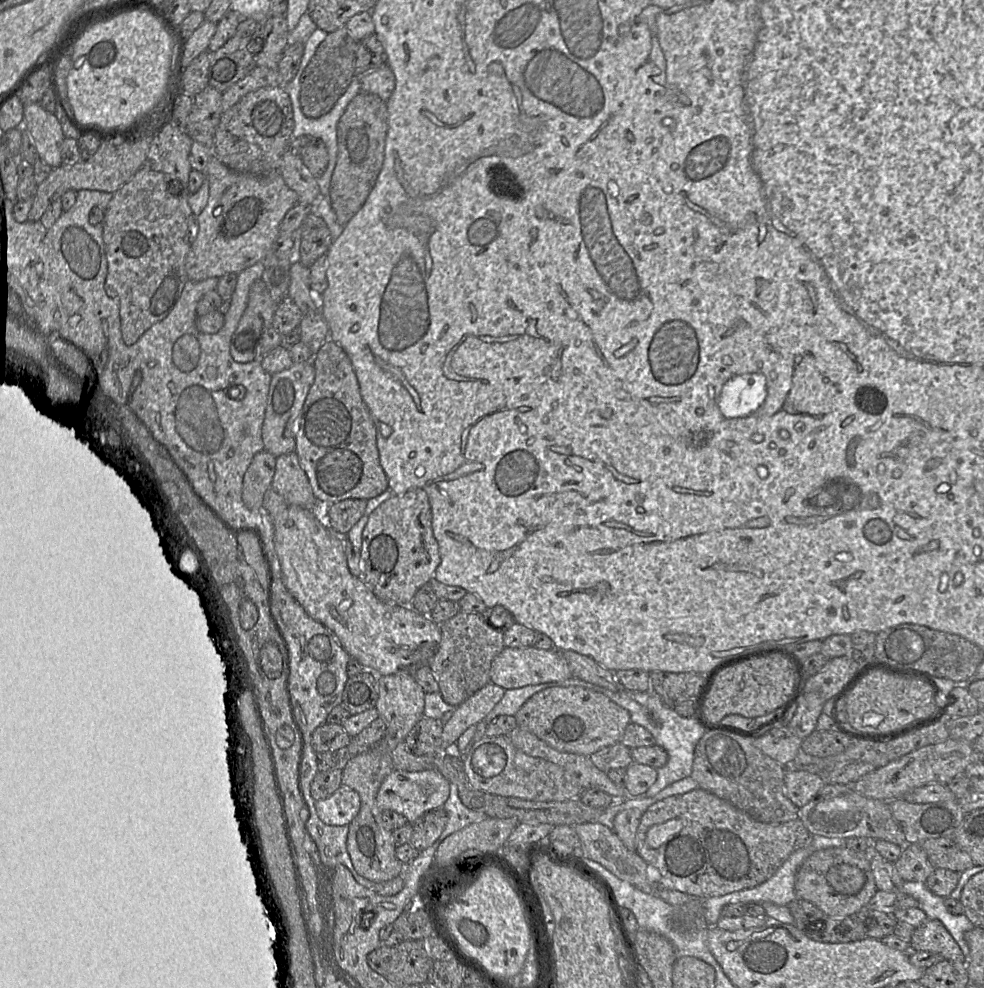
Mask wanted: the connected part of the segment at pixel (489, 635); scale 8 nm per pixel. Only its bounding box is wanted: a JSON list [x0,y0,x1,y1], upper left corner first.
[429,611,505,707]

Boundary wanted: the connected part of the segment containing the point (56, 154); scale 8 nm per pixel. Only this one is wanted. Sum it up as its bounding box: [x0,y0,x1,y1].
[23,103,65,168]

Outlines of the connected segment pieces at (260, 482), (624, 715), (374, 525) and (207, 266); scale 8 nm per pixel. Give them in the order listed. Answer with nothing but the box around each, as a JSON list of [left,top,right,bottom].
[[242,450,276,509],[515,686,631,756],[360,489,441,605],[186,155,298,281]]

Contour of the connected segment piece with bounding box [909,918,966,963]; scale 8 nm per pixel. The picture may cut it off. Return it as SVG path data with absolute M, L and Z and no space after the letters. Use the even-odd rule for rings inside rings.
M927 918L921 925L915 928L909 943L911 951L927 951L943 956L945 960L966 963L966 958L946 927L937 919Z

